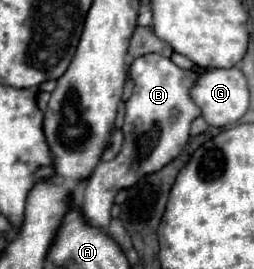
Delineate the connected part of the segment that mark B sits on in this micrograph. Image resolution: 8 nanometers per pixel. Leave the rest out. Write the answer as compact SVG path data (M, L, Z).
M151 53L133 61L129 69L129 77L133 81L133 95L125 103L125 123L123 131L123 147L119 155L111 161L101 161L87 179L87 189L83 195L81 211L85 219L101 229L109 227L111 207L117 191L135 185L149 173L163 169L171 163L189 141L189 127L195 117L201 115L199 107L193 103L189 91L197 81L195 71L179 69L171 59Z

